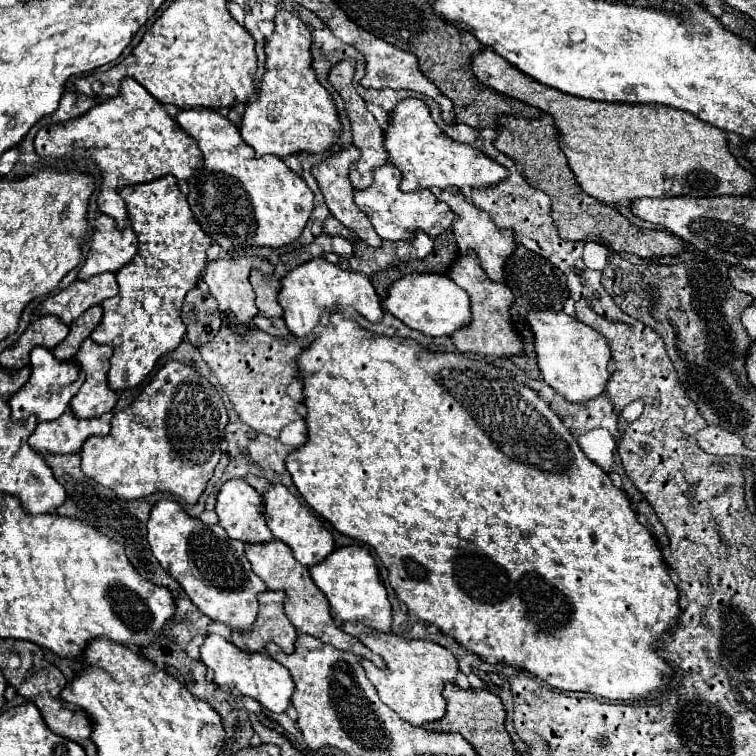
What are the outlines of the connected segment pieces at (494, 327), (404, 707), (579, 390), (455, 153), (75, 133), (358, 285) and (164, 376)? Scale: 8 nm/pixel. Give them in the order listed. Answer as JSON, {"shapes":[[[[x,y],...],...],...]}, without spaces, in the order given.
{"shapes":[[[[474,253],[458,257],[452,269],[448,271],[448,277],[456,285],[460,285],[472,299],[472,323],[466,329],[456,331],[452,335],[454,347],[462,353],[476,353],[480,357],[490,357],[490,359],[502,359],[502,357],[510,359],[514,355],[522,355],[524,345],[512,325],[512,315],[510,315],[514,303],[512,291],[504,283],[490,281],[482,265],[478,265],[478,257],[474,257]]],[[[342,625],[342,629],[348,635],[360,639],[370,651],[378,653],[386,661],[388,673],[386,673],[386,669],[378,669],[370,661],[362,661],[362,667],[364,667],[368,679],[374,683],[378,697],[392,711],[396,711],[404,721],[420,727],[424,723],[438,721],[446,715],[446,703],[442,697],[442,689],[444,689],[446,681],[456,683],[456,675],[460,673],[458,661],[448,649],[444,649],[432,641],[420,641],[420,639],[410,641],[410,639],[398,637],[398,635],[374,633],[366,625]]],[[[552,309],[530,311],[526,319],[534,333],[534,349],[542,377],[560,397],[570,403],[586,403],[606,389],[606,383],[610,379],[608,363],[612,359],[612,353],[606,339],[598,331],[578,319],[564,315],[562,311]]],[[[404,99],[390,115],[390,127],[386,129],[386,149],[390,153],[390,161],[402,171],[402,191],[418,191],[418,189],[448,189],[448,187],[472,187],[482,189],[496,185],[508,177],[506,167],[490,161],[486,153],[474,149],[466,143],[458,143],[434,123],[428,105],[422,99]]],[[[124,79],[118,97],[96,105],[82,117],[42,127],[34,139],[34,149],[40,157],[92,157],[102,169],[98,209],[110,215],[118,229],[128,225],[128,209],[120,197],[122,187],[150,183],[164,175],[188,181],[192,173],[204,165],[196,141],[184,133],[166,113],[166,107],[134,79]]],[[[322,257],[312,259],[304,265],[292,269],[282,279],[282,291],[278,295],[278,303],[284,309],[284,321],[290,329],[290,333],[296,335],[296,337],[310,335],[312,329],[320,323],[320,319],[324,315],[328,315],[328,311],[352,307],[354,311],[358,311],[370,323],[378,323],[384,315],[380,299],[378,299],[378,295],[376,295],[368,277],[364,277],[362,273],[344,271],[338,265],[332,265]]],[[[168,361],[142,389],[138,399],[112,417],[112,429],[106,437],[94,435],[82,445],[82,471],[122,499],[142,499],[156,491],[164,491],[180,497],[186,505],[194,505],[220,459],[220,441],[224,439],[226,423],[228,415],[216,387],[212,387],[208,379],[196,375],[188,365]]]]}

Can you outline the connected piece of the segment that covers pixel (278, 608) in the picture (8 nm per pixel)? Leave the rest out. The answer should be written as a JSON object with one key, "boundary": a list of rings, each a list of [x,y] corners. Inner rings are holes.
{"boundary":[[[262,591],[258,595],[260,611],[250,633],[232,633],[232,643],[244,651],[262,651],[266,643],[276,643],[284,653],[294,653],[298,633],[284,613],[286,593]]]}

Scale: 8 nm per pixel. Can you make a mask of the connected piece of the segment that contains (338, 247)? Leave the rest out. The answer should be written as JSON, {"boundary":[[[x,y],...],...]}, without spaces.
{"boundary":[[[330,237],[330,241],[332,241],[332,253],[342,255],[342,257],[350,257],[352,255],[350,241],[346,241],[342,237]]]}

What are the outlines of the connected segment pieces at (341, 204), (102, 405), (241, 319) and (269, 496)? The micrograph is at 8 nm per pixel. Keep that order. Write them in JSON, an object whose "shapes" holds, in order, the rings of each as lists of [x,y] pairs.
{"shapes":[[[[346,147],[346,149],[342,149],[340,153],[328,157],[324,163],[316,165],[316,167],[312,169],[312,175],[316,177],[316,181],[318,181],[318,185],[320,185],[320,191],[322,191],[324,199],[326,199],[326,205],[328,205],[330,213],[332,213],[342,225],[346,225],[348,229],[352,229],[364,243],[368,243],[368,245],[372,245],[372,247],[378,247],[378,245],[382,243],[382,239],[376,235],[374,227],[370,225],[370,219],[368,219],[368,217],[358,209],[358,205],[354,203],[354,187],[352,187],[350,177],[348,177],[350,165],[352,165],[354,161],[358,161],[358,157],[360,157],[360,153],[358,153],[356,147]]],[[[86,339],[80,345],[74,359],[84,369],[86,381],[70,401],[70,409],[78,419],[96,419],[112,411],[118,395],[108,387],[106,381],[110,357],[110,345],[98,345],[92,339]]],[[[230,257],[230,259],[210,261],[206,265],[206,271],[204,271],[204,277],[202,277],[206,281],[208,289],[210,289],[210,295],[218,301],[220,313],[224,315],[224,323],[230,325],[230,329],[234,329],[234,333],[246,333],[246,329],[258,329],[254,325],[254,317],[258,315],[258,307],[254,305],[254,291],[248,283],[252,269],[260,269],[266,275],[274,273],[274,267],[266,259],[260,259],[260,257]]],[[[272,485],[264,493],[264,515],[272,535],[278,541],[286,543],[292,549],[296,561],[302,563],[304,567],[318,565],[320,561],[324,561],[326,555],[334,551],[334,539],[330,531],[322,525],[320,517],[316,517],[308,507],[304,507],[284,485]]]]}

